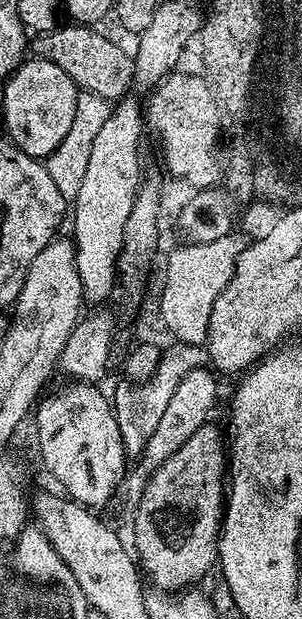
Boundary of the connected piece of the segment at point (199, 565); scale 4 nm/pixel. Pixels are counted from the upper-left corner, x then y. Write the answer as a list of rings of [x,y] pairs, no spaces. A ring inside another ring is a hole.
[[[214,423],[202,425],[196,435],[192,435],[192,439],[188,439],[188,443],[184,443],[184,447],[180,447],[180,451],[176,451],[176,455],[168,455],[168,459],[164,459],[164,463],[160,463],[160,467],[156,467],[154,474],[148,479],[148,487],[144,487],[144,495],[140,495],[138,504],[133,506],[134,513],[134,545],[132,541],[132,549],[136,554],[136,560],[140,566],[141,572],[145,574],[154,584],[155,590],[171,595],[180,593],[184,589],[197,586],[198,580],[205,575],[211,568],[212,570],[218,563],[218,535],[222,524],[222,514],[224,512],[224,478],[228,473],[228,445],[224,440],[224,433],[214,426]]]

